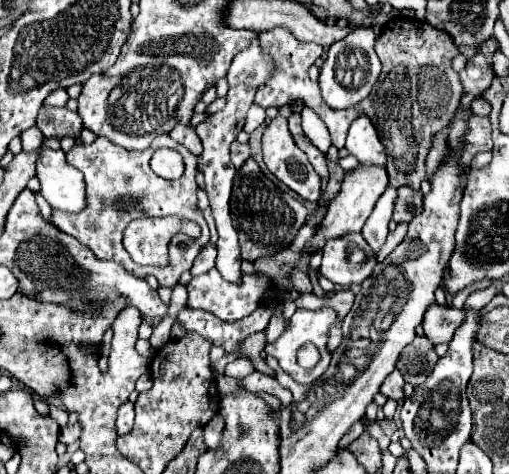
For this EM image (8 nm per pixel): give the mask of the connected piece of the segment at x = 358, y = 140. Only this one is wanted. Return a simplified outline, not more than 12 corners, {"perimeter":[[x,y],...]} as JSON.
{"perimeter":[[370,117],[352,121],[346,149],[360,163],[384,165],[386,153]]}

